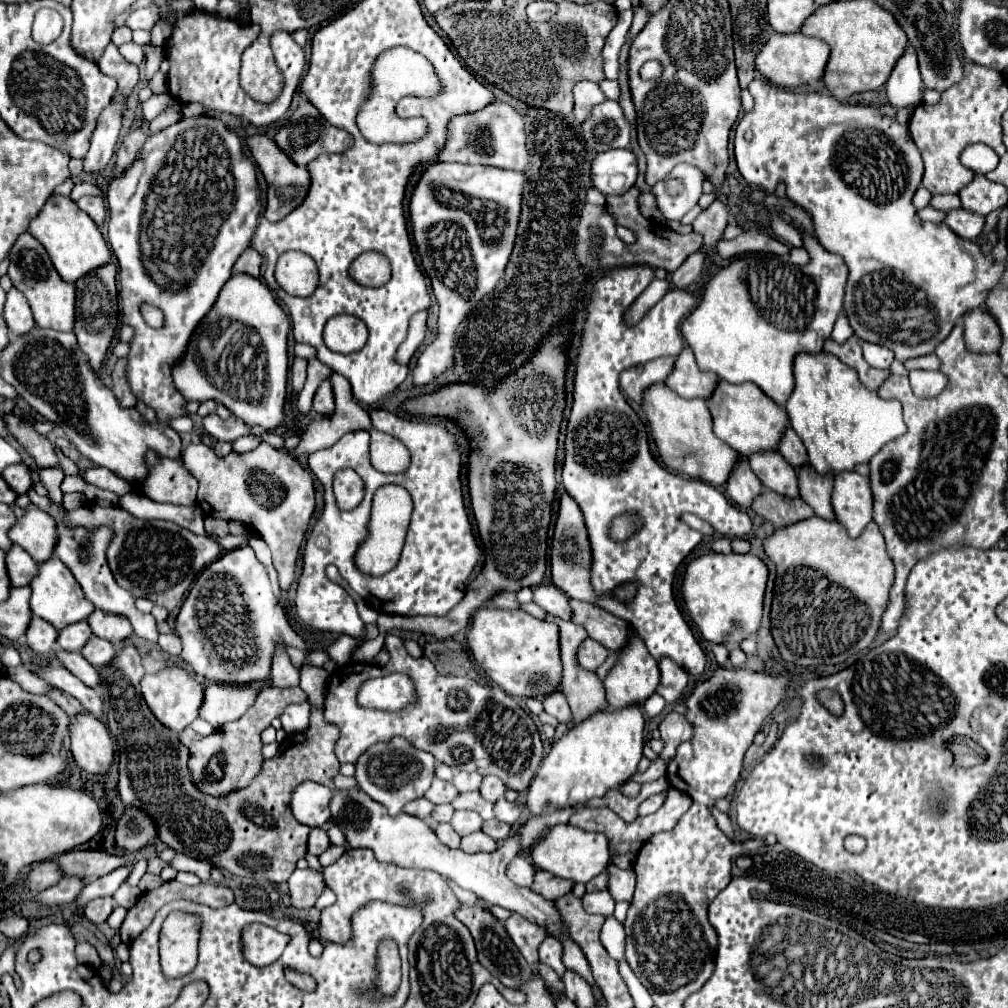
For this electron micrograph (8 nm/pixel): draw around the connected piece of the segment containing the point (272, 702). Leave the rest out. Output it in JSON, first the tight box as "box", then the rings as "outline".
{"box":[181,686,307,794],"outline":[[[295,686],[295,688],[267,688],[259,694],[255,706],[247,710],[239,720],[225,724],[225,728],[217,728],[209,736],[199,736],[191,728],[185,728],[181,732],[181,742],[189,746],[191,758],[189,768],[193,770],[193,776],[197,778],[197,786],[201,790],[207,790],[207,794],[229,794],[233,790],[239,790],[241,786],[247,786],[261,768],[263,756],[261,756],[261,738],[259,734],[271,726],[273,718],[279,718],[283,710],[289,704],[305,702],[307,694]]]}

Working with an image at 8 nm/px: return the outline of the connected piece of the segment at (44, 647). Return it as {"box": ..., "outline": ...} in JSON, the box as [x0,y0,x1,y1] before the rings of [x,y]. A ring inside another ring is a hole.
{"box":[25,618,57,654],"outline":[[[33,618],[33,622],[29,624],[29,630],[25,634],[27,644],[33,652],[37,654],[49,654],[55,648],[57,642],[57,630],[53,624],[41,620],[41,618]]]}

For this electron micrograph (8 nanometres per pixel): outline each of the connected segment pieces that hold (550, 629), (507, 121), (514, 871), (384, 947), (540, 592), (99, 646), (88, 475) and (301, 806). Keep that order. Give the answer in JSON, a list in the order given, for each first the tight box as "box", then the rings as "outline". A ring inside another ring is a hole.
[{"box":[467,608,563,700],"outline":[[[481,608],[473,616],[467,632],[467,644],[475,662],[485,674],[497,682],[507,694],[515,698],[545,700],[553,692],[563,692],[561,686],[561,656],[559,656],[559,628],[557,624],[537,620],[523,610]]]},{"box":[439,100,529,170],"outline":[[[499,100],[493,102],[493,106],[479,110],[477,114],[467,114],[465,118],[453,118],[453,126],[449,126],[449,142],[445,144],[445,150],[441,150],[439,160],[525,170],[529,164],[525,120],[515,108]]]},{"box":[507,856,535,888],"outline":[[[515,856],[513,858],[513,862],[509,864],[509,870],[507,870],[507,874],[509,874],[509,878],[517,884],[517,886],[525,886],[525,888],[529,888],[531,884],[533,884],[533,878],[535,878],[535,864],[527,858],[527,856]]]},{"box":[377,940,401,994],"outline":[[[385,940],[379,946],[379,976],[377,982],[381,986],[383,994],[393,994],[393,990],[397,990],[399,980],[401,980],[401,962],[399,962],[399,952],[395,942]]]},{"box":[533,584,573,620],"outline":[[[541,584],[541,586],[533,588],[533,592],[535,592],[535,604],[539,604],[543,610],[547,610],[549,614],[553,614],[561,620],[571,620],[573,610],[569,606],[569,598],[559,588],[555,588],[553,584],[549,584],[549,586]]]},{"box":[81,638,117,666],"outline":[[[91,638],[85,644],[85,650],[81,650],[81,654],[93,664],[93,666],[105,666],[107,662],[111,662],[117,656],[117,650],[111,642],[105,642],[103,638]]]},{"box":[83,466,129,496],"outline":[[[99,466],[89,468],[87,472],[83,472],[83,478],[85,478],[85,482],[89,482],[101,490],[109,490],[117,496],[123,496],[129,492],[129,482],[125,482],[121,476],[117,476],[115,472],[107,470],[107,468],[99,468]]]},{"box":[291,782,333,828],"outline":[[[303,782],[293,792],[291,812],[301,824],[309,828],[319,828],[331,820],[331,810],[329,810],[331,798],[333,794],[327,786],[315,782]]]}]

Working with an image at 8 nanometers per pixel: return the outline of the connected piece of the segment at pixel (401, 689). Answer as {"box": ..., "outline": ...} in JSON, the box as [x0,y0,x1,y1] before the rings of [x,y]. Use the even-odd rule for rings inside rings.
{"box":[357,674,417,712],"outline":[[[389,674],[383,678],[365,680],[357,692],[361,708],[399,712],[417,702],[417,690],[407,674]]]}

